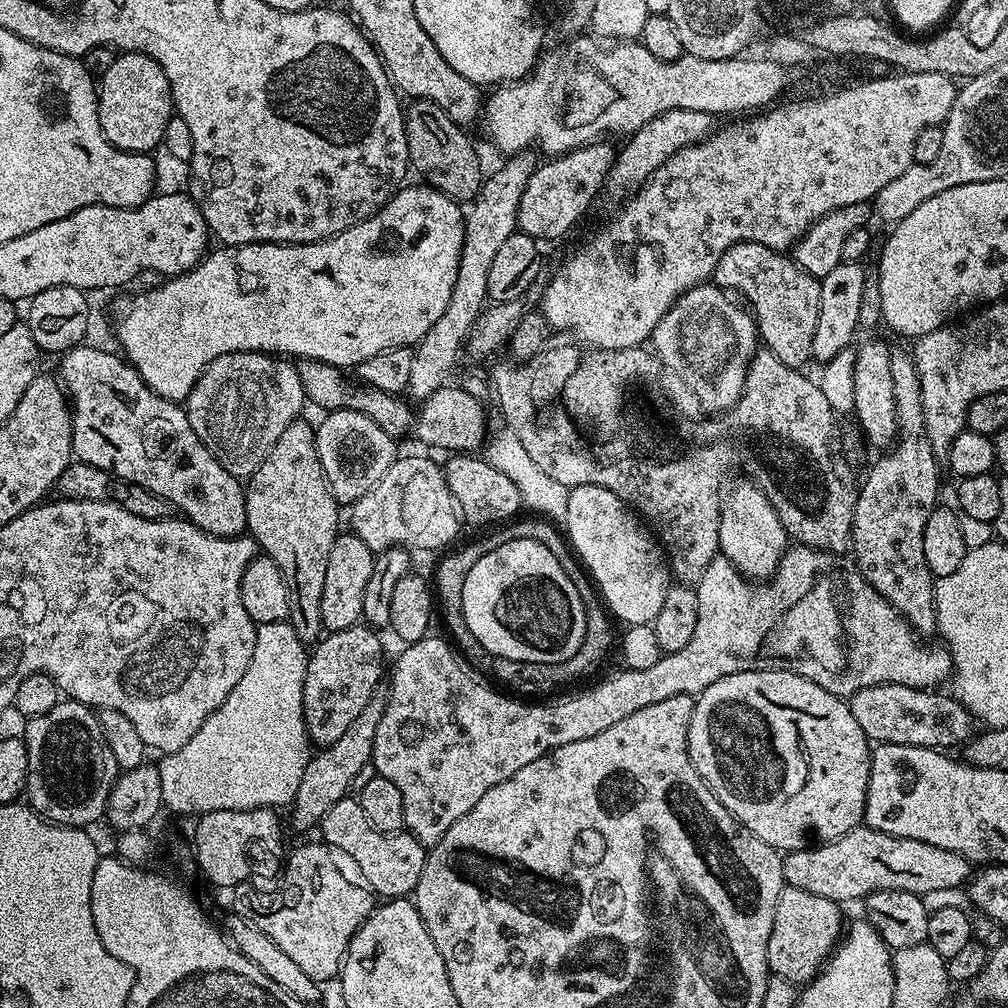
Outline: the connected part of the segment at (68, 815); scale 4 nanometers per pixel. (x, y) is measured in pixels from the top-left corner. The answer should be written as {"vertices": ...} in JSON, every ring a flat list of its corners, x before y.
{"vertices":[[71,698,61,699,54,710,46,714,33,716,22,731,22,739,28,750,28,786,26,800,33,812,39,812,46,820,54,824,63,824,69,828,92,826,96,819,105,815,112,783,116,781,118,769,110,746,102,734,99,715,89,705,79,704]]}

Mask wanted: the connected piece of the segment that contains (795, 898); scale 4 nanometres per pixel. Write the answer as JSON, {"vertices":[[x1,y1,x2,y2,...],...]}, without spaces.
{"vertices":[[786,886,778,898,778,906,774,910,774,926,770,930,768,967,771,975,786,978,797,986,815,980,842,939,840,908,841,905,830,898]]}

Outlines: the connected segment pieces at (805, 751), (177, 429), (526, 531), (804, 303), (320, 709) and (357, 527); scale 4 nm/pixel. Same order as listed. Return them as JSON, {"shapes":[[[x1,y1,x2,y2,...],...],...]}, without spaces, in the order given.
{"shapes":[[[783,670,735,672,726,678,718,678,718,682,714,682,714,686,706,686,706,690,696,696,694,714,690,718,688,753,694,762,694,770,698,770,698,774,710,786,710,790,718,798,718,802,722,802,722,806,726,806,729,814,743,828,750,830,758,838,762,838,762,842,766,842,771,848,789,853,796,848,807,848,826,840,837,840,850,830,861,827,870,782,870,766,872,765,868,736,862,730,862,726,858,726,854,714,850,714,847,703,841,697,822,690,822,686,818,686,798,674]],[[77,346,59,357,58,379,70,397,72,409,72,451,75,459,90,466,107,468,113,476,138,482,154,494,158,494,173,509,176,508,183,519,189,520,203,532,211,536,235,538,248,527,245,485,241,477,230,474,210,454,210,450,194,434,188,421,187,411,179,403,158,395,145,384,136,369,124,359,123,355,103,352,100,348]],[[516,518,503,526,493,527,491,530,485,531,488,532,485,536,480,536,477,540,472,540,469,544,462,545,461,548,453,547,451,551,444,554,449,554,449,556,442,557,440,565,436,568,434,596,437,601,442,598,462,598,462,588,466,582,466,574,470,574,470,570,476,565,478,558,482,558,482,554,486,554,506,542,514,539,537,540,542,546,546,546,546,550,550,550,550,554,554,554,554,558,558,558,562,570,566,570,566,574,574,582,574,586,582,598,582,606,586,610,586,634,582,638,582,646,578,646,578,650,570,658,566,658,566,662,558,662,557,664,518,664,503,660,500,656,493,656,490,672,492,676,513,676,516,680,520,680,525,676,528,679,529,686,532,688,564,688,567,684,576,684,579,680,584,680,587,676,594,675,603,666,604,659,608,656,608,651,611,648,613,651,614,648,614,640,612,644,612,622,614,623,614,620,596,584,589,575,588,569,580,562,576,552,570,547,569,541,562,535,561,529,555,523,549,522,544,518,520,519]],[[743,240,727,248,722,258,718,258,718,266,713,270,711,279,717,288,732,294,741,292,745,296,743,299,756,321,759,339,763,347,774,354,774,358,798,369,803,369,804,363,812,360,814,326,818,326,820,282,817,277,799,268,791,255,758,242]],[[361,622,346,630,328,632,311,649,302,686,302,710,304,711,304,731,313,745,327,746,338,742,342,734,350,727,350,722,362,714,366,702,381,687,380,679,384,676,384,644,379,640,377,629]],[[401,455,379,482,351,505,350,512,351,531,370,546,373,554,385,552,387,548,421,548,424,552,447,549,462,525,462,513,448,488,445,469,428,456]]]}

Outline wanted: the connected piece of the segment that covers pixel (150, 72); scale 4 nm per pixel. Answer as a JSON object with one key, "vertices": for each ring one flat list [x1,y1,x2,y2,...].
{"vertices":[[120,52,114,66,99,77,98,99,102,130,113,148,148,154,161,147,174,105,172,87,158,61,141,52]]}

